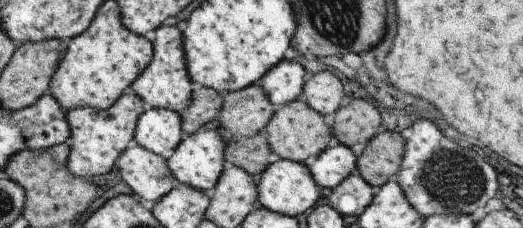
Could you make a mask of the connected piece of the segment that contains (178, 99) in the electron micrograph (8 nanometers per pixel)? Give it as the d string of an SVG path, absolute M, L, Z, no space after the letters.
M162 25L155 30L154 57L150 65L140 73L130 87L144 103L148 103L152 108L166 108L180 114L188 109L189 102L192 101L192 79L186 67L183 33L176 25Z

